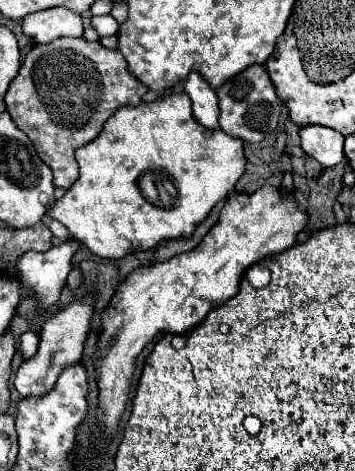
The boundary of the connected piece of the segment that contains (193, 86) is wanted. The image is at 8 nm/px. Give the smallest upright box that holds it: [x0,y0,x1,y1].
[185,72,219,128]

